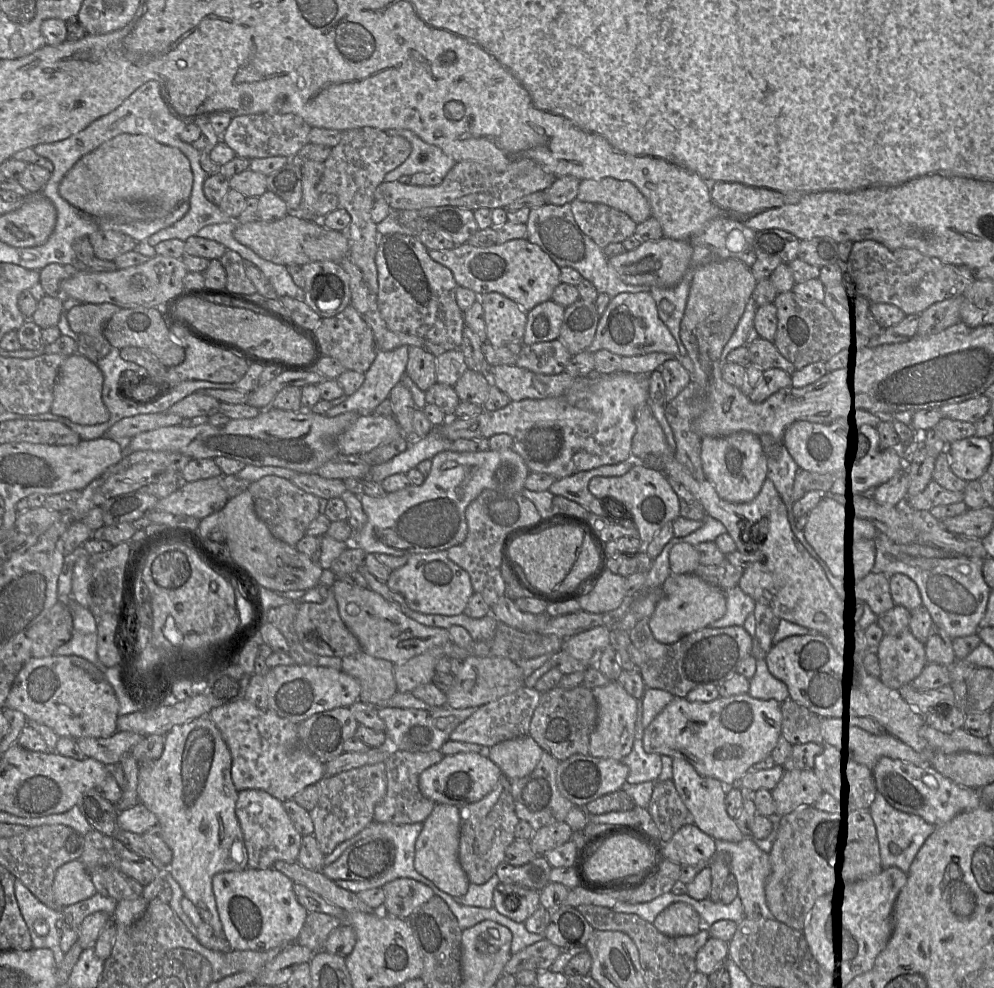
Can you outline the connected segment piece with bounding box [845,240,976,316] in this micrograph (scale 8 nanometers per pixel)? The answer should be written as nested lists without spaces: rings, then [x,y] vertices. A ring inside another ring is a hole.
[[[874,240],[854,242],[845,270],[875,304],[895,305],[906,316],[919,315],[937,302],[961,296],[976,279],[965,269],[930,258],[916,249],[889,249]]]

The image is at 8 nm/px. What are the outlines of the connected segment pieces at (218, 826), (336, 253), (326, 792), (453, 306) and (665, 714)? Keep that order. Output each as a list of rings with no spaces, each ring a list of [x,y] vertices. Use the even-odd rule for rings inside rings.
[[[201,716],[173,727],[165,735],[161,757],[141,764],[138,772],[139,802],[156,815],[172,852],[168,870],[217,936],[224,934],[212,879],[218,873],[248,868],[248,853],[235,813],[238,791],[231,778],[231,764],[231,753],[219,729],[209,716]]]
[[[289,213],[284,218],[271,222],[257,219],[237,224],[233,236],[261,258],[284,266],[303,266],[322,261],[340,263],[349,254],[349,241],[345,232],[327,229],[320,220],[305,219],[297,213]]]
[[[385,762],[354,768],[334,776],[324,776],[318,786],[319,799],[309,814],[314,826],[313,836],[326,856],[374,821],[374,808],[383,800],[387,789]]]
[[[377,232],[375,263],[378,273],[377,305],[381,317],[389,330],[426,339],[446,350],[459,349],[462,343],[465,319],[456,302],[458,287],[452,272],[435,262],[428,255],[428,249],[415,235],[393,233],[381,235]]]
[[[748,694],[718,697],[710,702],[691,702],[686,698],[675,697],[644,729],[643,747],[647,753],[684,759],[700,775],[715,778],[725,786],[737,787],[752,765],[771,754],[782,735],[780,704],[774,699],[761,700]]]

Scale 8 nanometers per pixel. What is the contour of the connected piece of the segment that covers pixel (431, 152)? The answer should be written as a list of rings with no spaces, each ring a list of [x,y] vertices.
[[[389,129],[386,133],[402,136],[411,144],[409,157],[397,168],[387,173],[385,182],[397,181],[401,176],[412,176],[415,173],[435,173],[444,178],[456,163],[437,146],[428,144],[412,131],[407,129]]]

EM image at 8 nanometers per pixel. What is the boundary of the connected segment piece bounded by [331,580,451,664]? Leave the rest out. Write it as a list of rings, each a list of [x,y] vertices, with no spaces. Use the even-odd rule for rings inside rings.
[[[335,580],[331,591],[337,602],[341,620],[357,638],[362,651],[370,656],[401,664],[428,649],[451,642],[448,629],[418,623],[405,615],[396,604],[387,601],[370,588],[360,588]]]

